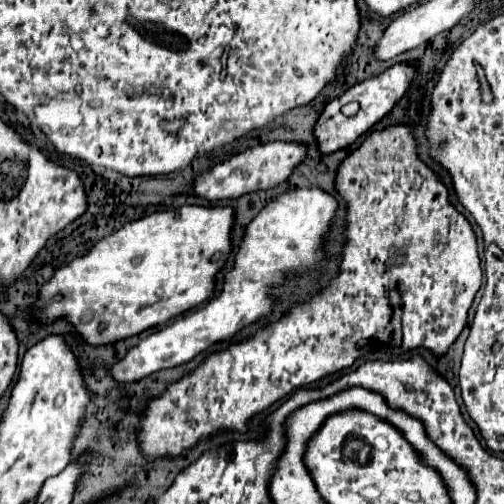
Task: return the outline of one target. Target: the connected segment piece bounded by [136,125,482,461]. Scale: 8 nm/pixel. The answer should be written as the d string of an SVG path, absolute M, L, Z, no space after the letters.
M396 125L370 133L364 143L340 163L334 187L346 201L346 243L342 249L340 273L316 297L292 305L284 317L264 325L244 341L206 355L194 371L186 373L178 383L170 383L162 397L148 401L144 419L136 425L136 439L144 457L150 461L160 457L176 459L182 451L192 449L202 439L212 439L216 433L246 433L248 421L278 399L286 397L294 389L350 367L357 359L358 341L366 339L391 346L392 305L386 281L392 277L398 279L398 291L404 299L403 352L428 349L434 357L442 357L458 339L466 325L468 309L482 283L478 245L466 217L450 205L448 189L440 183L434 171L418 159L412 129Z

